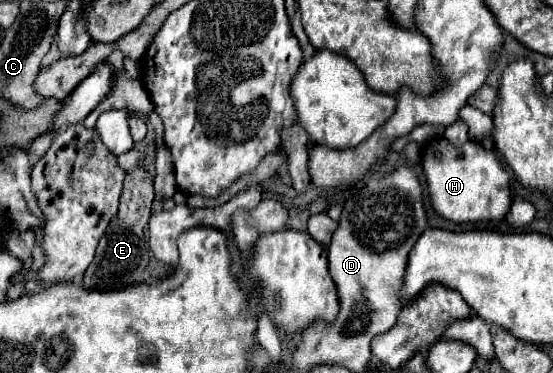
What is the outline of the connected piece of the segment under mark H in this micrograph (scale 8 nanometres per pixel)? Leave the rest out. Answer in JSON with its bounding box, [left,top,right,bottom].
[423,138,511,224]

